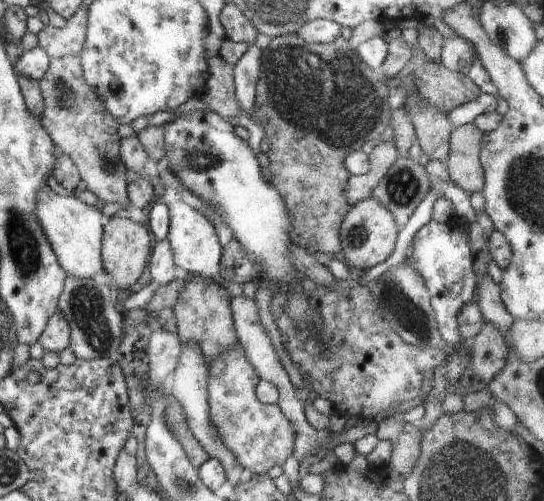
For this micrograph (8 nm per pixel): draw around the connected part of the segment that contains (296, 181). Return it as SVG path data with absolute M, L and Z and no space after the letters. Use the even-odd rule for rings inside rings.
M288 34L272 39L270 44L268 44L268 48L262 51L262 55L260 56L260 74L258 74L254 110L252 110L252 114L246 115L251 120L260 124L265 136L268 136L268 140L270 140L269 150L266 152L268 160L270 161L270 166L266 171L268 180L270 184L278 190L282 198L284 198L284 202L286 202L286 210L288 210L288 214L290 214L290 218L292 218L293 230L291 231L291 235L293 245L300 246L300 248L306 250L310 255L323 252L324 254L331 254L335 257L340 256L341 225L350 208L346 196L346 186L350 175L344 166L344 158L346 154L350 154L350 152L361 151L367 141L378 139L391 125L391 111L389 102L387 101L388 95L392 90L391 86L380 80L378 71L368 68L368 66L360 60L360 56L356 54L354 47L354 43L346 40L346 38L343 38L341 35L338 36L336 40L332 40L330 44L308 43L306 40L302 40L300 36L297 36L297 34Z

